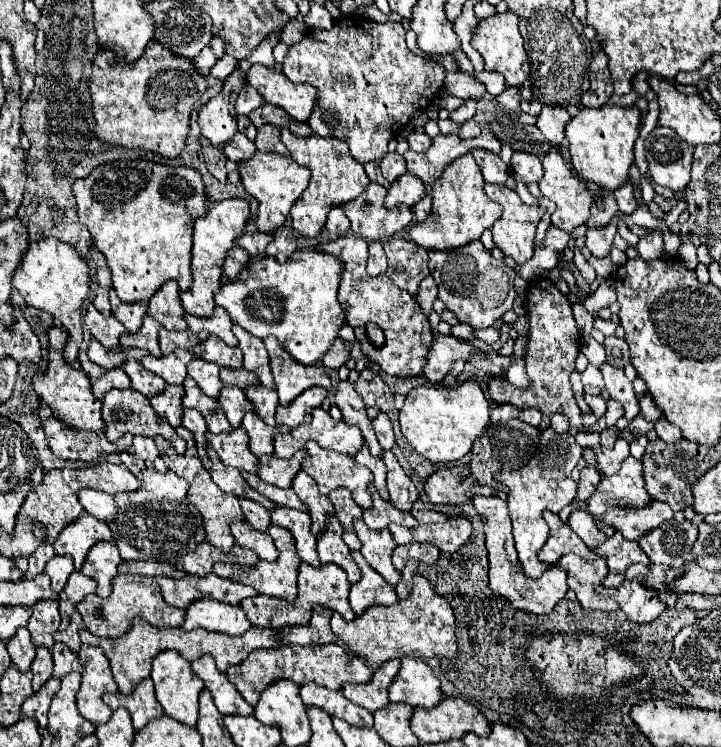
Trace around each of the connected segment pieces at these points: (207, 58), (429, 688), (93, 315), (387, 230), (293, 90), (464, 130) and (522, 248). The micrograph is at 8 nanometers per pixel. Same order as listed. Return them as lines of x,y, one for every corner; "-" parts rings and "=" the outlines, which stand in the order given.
207,46
199,56
193,58
193,66
195,66
195,68
201,68
201,74
207,74
209,68
211,68
215,62
217,62
217,58
213,56
213,52
211,52
209,46
=
405,658
401,660
401,672
397,680
393,680
393,688
389,688
389,700
393,704
409,704
413,708
433,708
441,702
443,692
439,686
439,678
433,674
429,664
=
93,304
87,306
87,314
85,314
85,324
91,332
91,336
101,342
105,348
117,348
119,346
119,338
123,334
127,334
125,326
115,318
105,318
=
371,182
359,198
343,204
353,234
365,240
383,240
411,224
411,208
405,204
387,208
385,196
387,188
=
253,64
247,70
247,82
267,104
283,108
293,120
307,122
315,106
315,88
311,84
291,82
283,72
259,64
=
469,118
467,122
463,122
457,132
459,138
471,138
471,136
479,136
479,134
481,134
481,126
475,122
475,118
=
485,184
485,192
493,202
499,202
503,206
503,216
493,224
493,242
495,246
509,258
513,258
517,264
527,262
533,256
533,238
537,224
541,222
541,212
537,206
527,206
515,190
509,190
507,186
493,186

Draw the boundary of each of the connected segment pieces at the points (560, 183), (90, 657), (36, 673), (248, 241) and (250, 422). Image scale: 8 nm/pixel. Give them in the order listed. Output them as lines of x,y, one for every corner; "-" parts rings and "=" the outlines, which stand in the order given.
549,152
549,156
543,158
543,168
545,174
539,180
539,188
545,198
557,204
557,210
551,216
553,226
563,232
571,232
573,228
585,224
589,218
593,196
589,194
585,184
581,184
571,174
561,152
=
83,646
77,656
85,666
85,672
81,676
81,688
77,692
79,714
95,726
105,724
113,710
101,700
101,696
105,692
117,692
109,662
105,660
105,656
101,656
101,650
93,646
=
37,648
37,656
31,664
31,672
33,672
33,690
37,692
53,674
53,660
47,648
=
243,232
241,240
237,240
237,244
241,248
245,248
251,256
257,256
261,252
265,252
269,240
273,240
273,234
263,234
263,232
=
247,412
243,418
243,428
247,430
251,442
249,450
255,456
275,456
273,454
273,440
275,440
275,428
269,428
255,412

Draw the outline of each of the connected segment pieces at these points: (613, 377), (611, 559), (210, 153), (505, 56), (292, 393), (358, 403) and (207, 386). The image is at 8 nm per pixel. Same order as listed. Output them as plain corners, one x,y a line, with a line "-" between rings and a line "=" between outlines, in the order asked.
603,364
601,374
605,378
605,388
611,394
611,398
619,400
621,406
625,408
625,418
633,420
639,412
639,402
633,392
633,384
627,380
625,372
621,368
613,368
609,364
=
615,532
611,538
607,538
601,546
595,548
595,552
607,560
609,574
603,580
605,588
617,588
625,580
625,570
629,564
643,563
644,565
652,564
649,556
639,548
637,542
625,540
619,532
=
201,138
201,152
203,152
203,158
205,158
207,170
209,170
219,182
225,182
225,180
227,180
227,170
225,170
227,156
221,152
221,148
209,144
209,140
=
513,12
495,14
495,16
479,22
479,26
475,30
475,36
471,40
471,46
477,48
479,54
483,56
483,60
485,60
485,70
503,74
509,86
523,84
529,78
529,68
531,68
517,24
519,24
519,16
513,14
=
273,336
269,340
265,340
265,348
269,352
269,364
271,364
271,372
275,378
281,406
287,406
291,400
295,400
307,388
323,386
329,390
331,380
329,380
323,364
313,364
313,366
297,364
283,348
279,348
279,344
277,344
277,340
273,340
=
347,380
345,382
339,382
337,386
337,396
335,396
335,404
339,406
339,410
343,412
343,420
347,424
355,424
361,428
363,436
365,436
365,442
369,446
369,452
377,458
377,456
383,456
383,448
379,446
377,442
377,436
373,432
373,426
371,426
371,420
367,418
365,414
365,406
363,406
363,400
359,398
359,394
353,390
353,384
349,384
=
195,358
189,366
187,366
187,372
189,376
199,384
199,388
211,396
211,398
217,398
223,384
219,380
219,366
217,364
209,364
201,358

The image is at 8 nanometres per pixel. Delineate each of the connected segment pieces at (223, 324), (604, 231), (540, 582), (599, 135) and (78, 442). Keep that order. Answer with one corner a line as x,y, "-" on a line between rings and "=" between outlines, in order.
217,306
211,318
197,318
197,316
191,316
191,314
185,314
185,320
187,320
191,332
197,332
197,334
209,332
209,334
219,336
227,346
237,346
237,338
231,332
233,322
229,320
229,314
225,312
225,308
=
609,222
603,228
591,228
585,234
585,246
595,258
605,258
613,246
615,234
617,234
617,222
=
473,496
473,506
477,514
481,516
485,524
485,536
487,536
487,550
489,550
489,588
503,598
507,598
513,608
525,610
531,614
549,614
555,604
565,596
567,592
567,572
553,564
549,570
541,574
541,578
531,580
523,574
521,564
517,560
517,550
513,546
513,534
511,534
511,518
507,512
507,502
503,502
497,496
485,498
485,496
=
603,104
601,108
581,108
577,116
565,126
567,150
573,170
585,182
595,182
605,190
617,190
629,180
629,166
633,164
633,142
639,136
643,112
633,106
=
49,406
39,408
41,426
45,430
49,448
55,456
63,460
83,460
91,462
99,456
113,454
113,452
127,451
133,441
133,435
124,435
117,440
117,444
111,444
103,432
85,432
65,426
61,420
57,420

